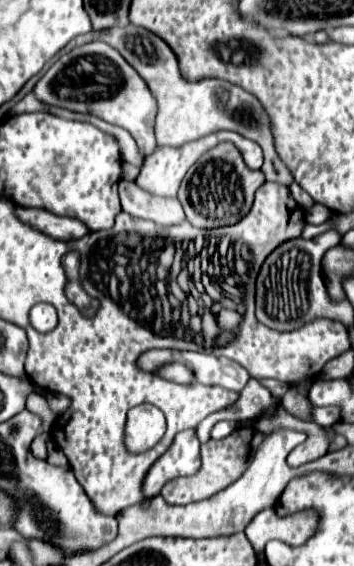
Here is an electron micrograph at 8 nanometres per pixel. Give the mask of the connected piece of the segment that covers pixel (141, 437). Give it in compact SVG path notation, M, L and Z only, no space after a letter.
M153 405L133 407L127 415L125 445L131 453L149 451L165 433L165 417Z

